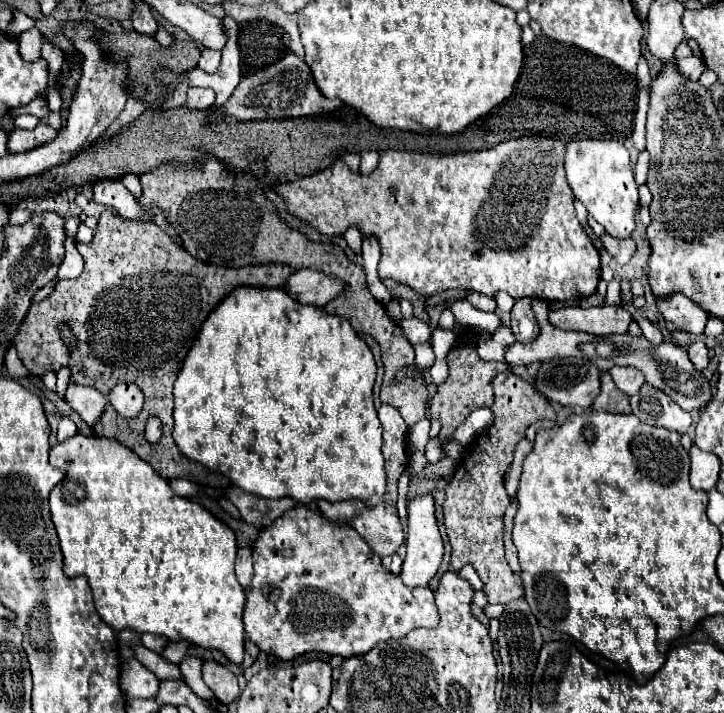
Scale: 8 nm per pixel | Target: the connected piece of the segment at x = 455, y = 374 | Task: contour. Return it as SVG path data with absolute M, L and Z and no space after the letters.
M470 334L460 336L460 340L466 340L468 346L454 348L448 352L448 366L450 366L448 382L444 382L444 386L438 386L436 396L430 400L430 418L436 418L442 422L440 436L452 434L466 420L466 416L472 410L482 408L482 406L492 406L492 402L494 402L492 380L496 374L500 374L500 370L508 370L506 362L482 360L474 350L474 342L472 342Z

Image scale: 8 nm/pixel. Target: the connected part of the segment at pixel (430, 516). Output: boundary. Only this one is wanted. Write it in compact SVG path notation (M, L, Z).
M422 494L410 500L408 504L408 536L404 540L406 546L406 558L402 564L402 580L406 586L426 586L438 572L442 556L444 556L444 546L442 546L442 536L438 530L438 522L434 516L434 498L432 494Z

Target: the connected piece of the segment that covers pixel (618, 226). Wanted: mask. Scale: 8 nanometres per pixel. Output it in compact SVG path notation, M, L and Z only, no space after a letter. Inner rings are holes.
M574 140L566 144L566 182L574 196L612 236L630 236L638 208L638 184L630 166L630 154L618 140Z

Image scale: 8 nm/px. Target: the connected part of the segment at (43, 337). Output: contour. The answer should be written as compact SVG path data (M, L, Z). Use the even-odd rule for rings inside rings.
M104 210L94 238L88 244L78 244L78 252L84 258L84 270L74 280L58 282L54 292L40 302L34 302L28 310L28 318L20 326L20 334L16 336L16 350L22 360L22 364L36 376L44 376L46 372L58 372L62 366L70 368L70 382L78 386L92 386L104 396L120 384L120 382L132 382L138 384L144 392L144 408L134 418L122 418L110 404L106 406L104 418L94 426L94 432L104 438L114 438L122 442L126 448L130 448L134 454L138 454L144 462L148 462L158 476L164 480L172 478L186 478L202 486L210 488L222 488L228 486L226 478L218 472L212 472L196 462L190 462L182 458L174 438L172 438L172 384L184 364L184 358L188 350L192 348L194 340L200 334L200 326L208 318L208 314L216 308L218 302L222 302L234 288L240 286L254 286L254 288L276 288L284 278L292 272L292 268L286 266L248 266L248 268L224 268L214 264L204 264L196 258L192 258L182 246L170 240L168 234L164 234L156 224L146 224L142 220L126 220L118 214ZM60 324L68 324L72 334L78 340L78 346L74 352L68 350L66 342L62 342L60 336ZM150 416L158 416L164 422L164 434L158 444L148 444L144 438L144 426Z

